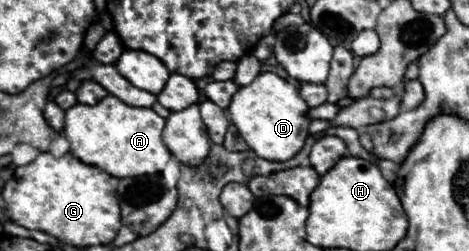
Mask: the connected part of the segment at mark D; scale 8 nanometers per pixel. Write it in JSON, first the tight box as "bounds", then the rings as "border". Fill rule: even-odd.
{"bounds":[228,73,308,161],"border":[[[260,73],[248,87],[240,87],[228,107],[232,123],[248,143],[248,147],[262,159],[288,161],[302,147],[308,137],[308,105],[298,89],[274,73]]]}

